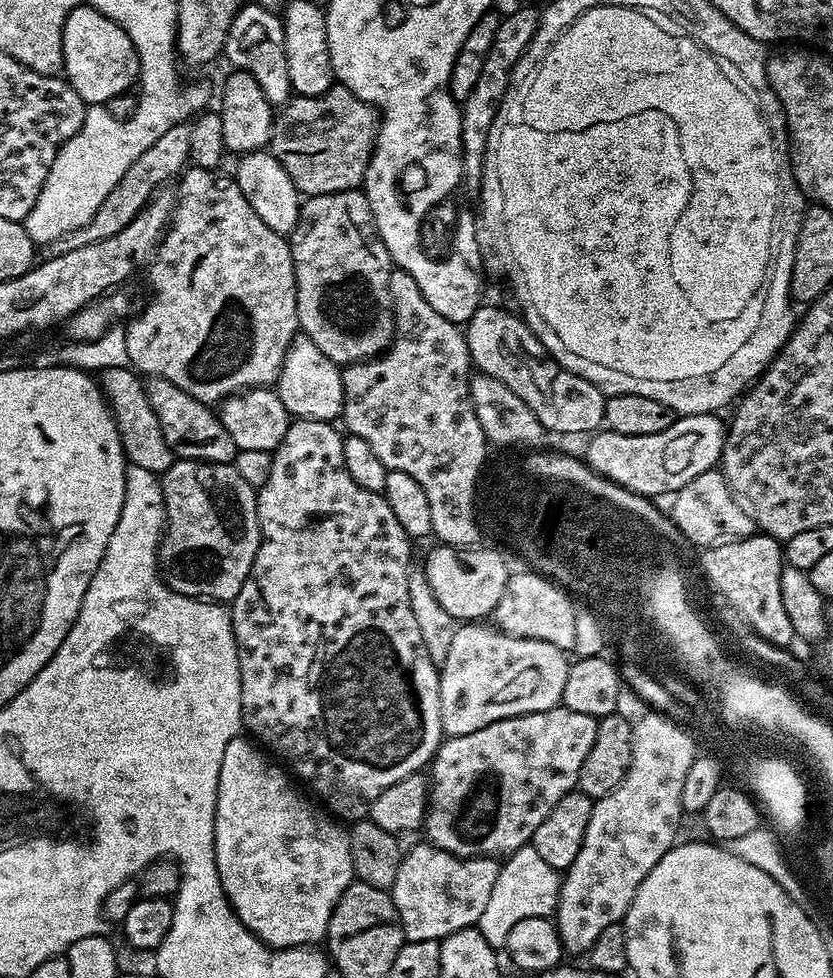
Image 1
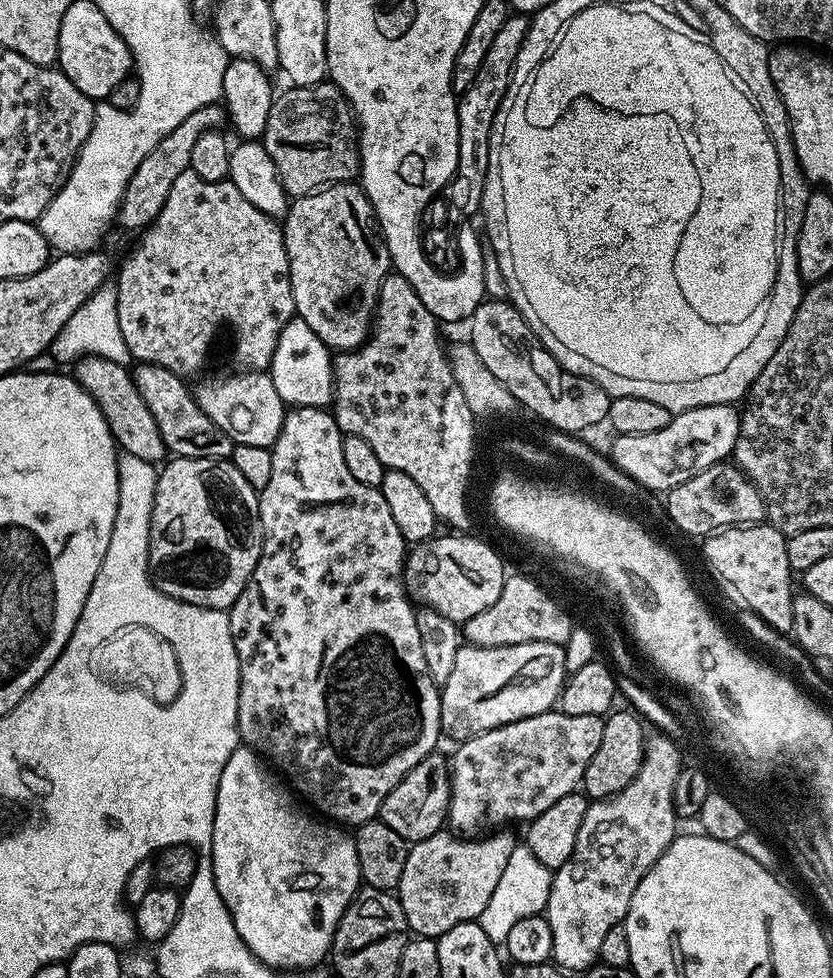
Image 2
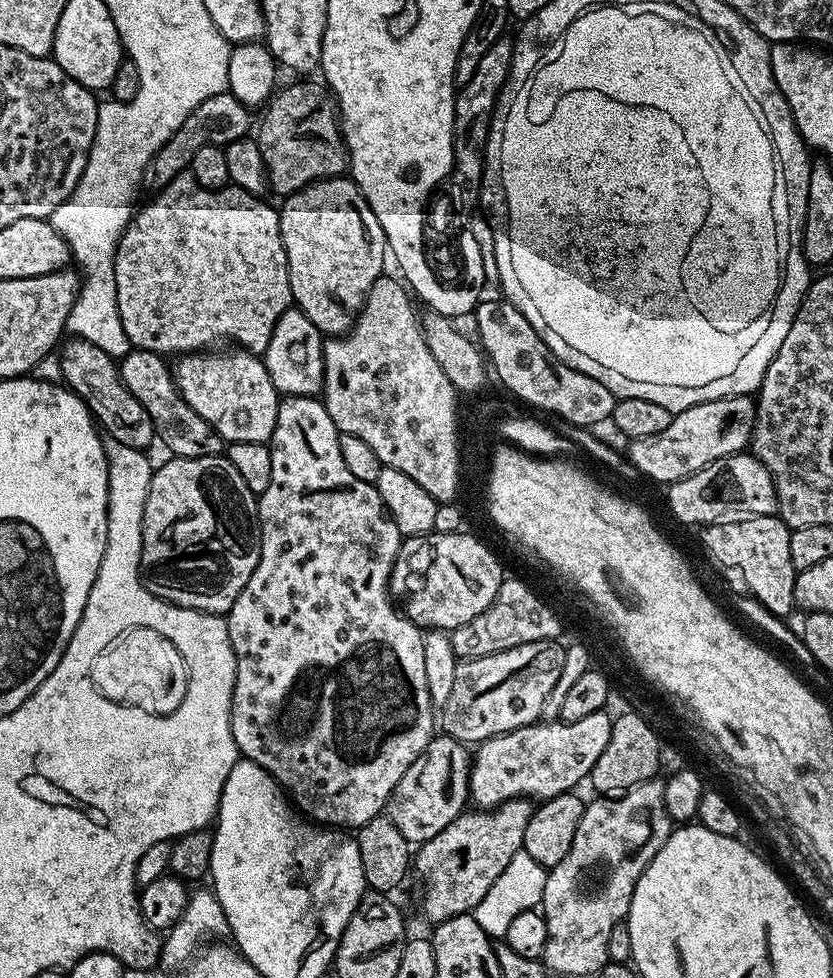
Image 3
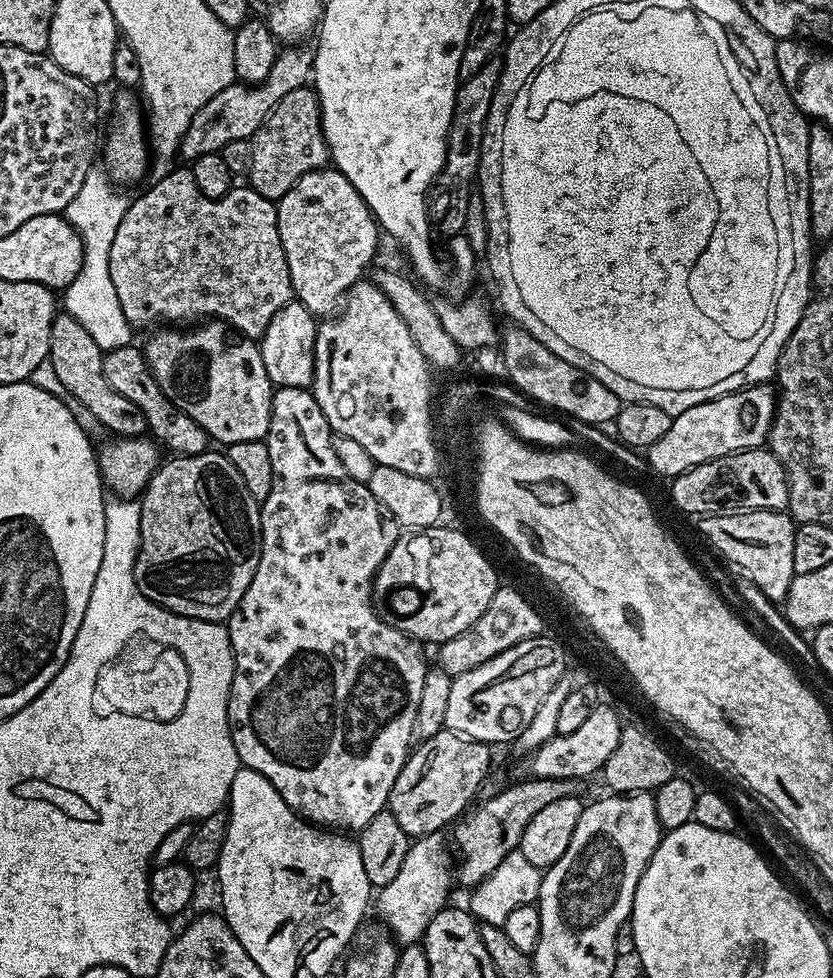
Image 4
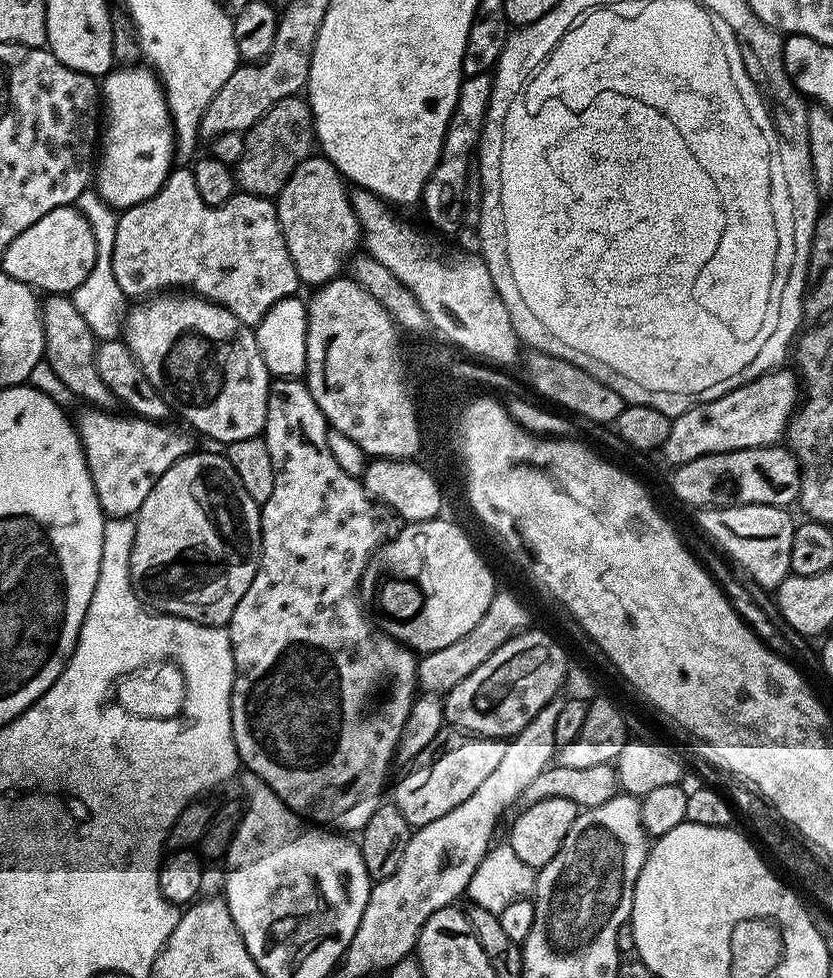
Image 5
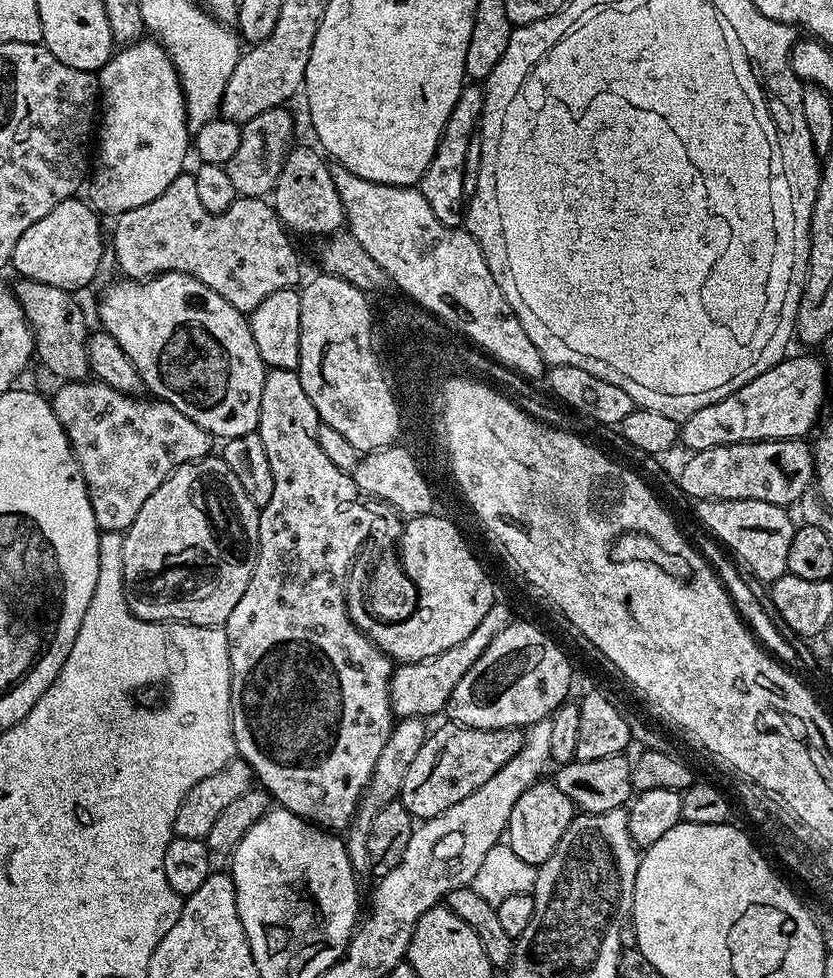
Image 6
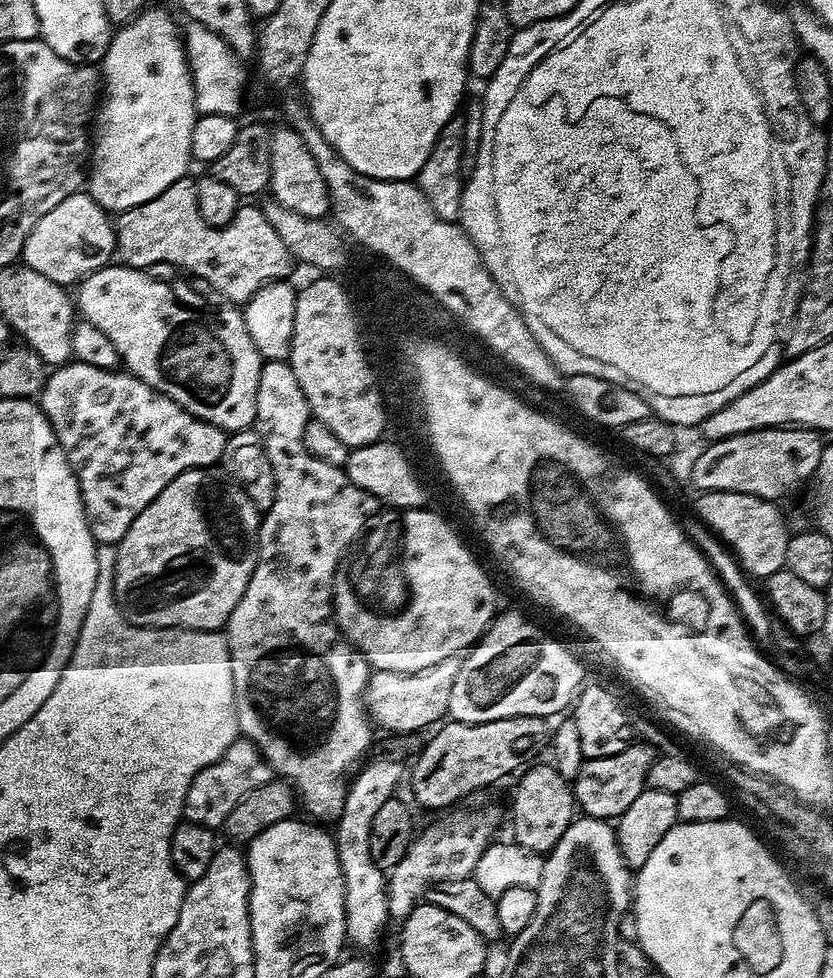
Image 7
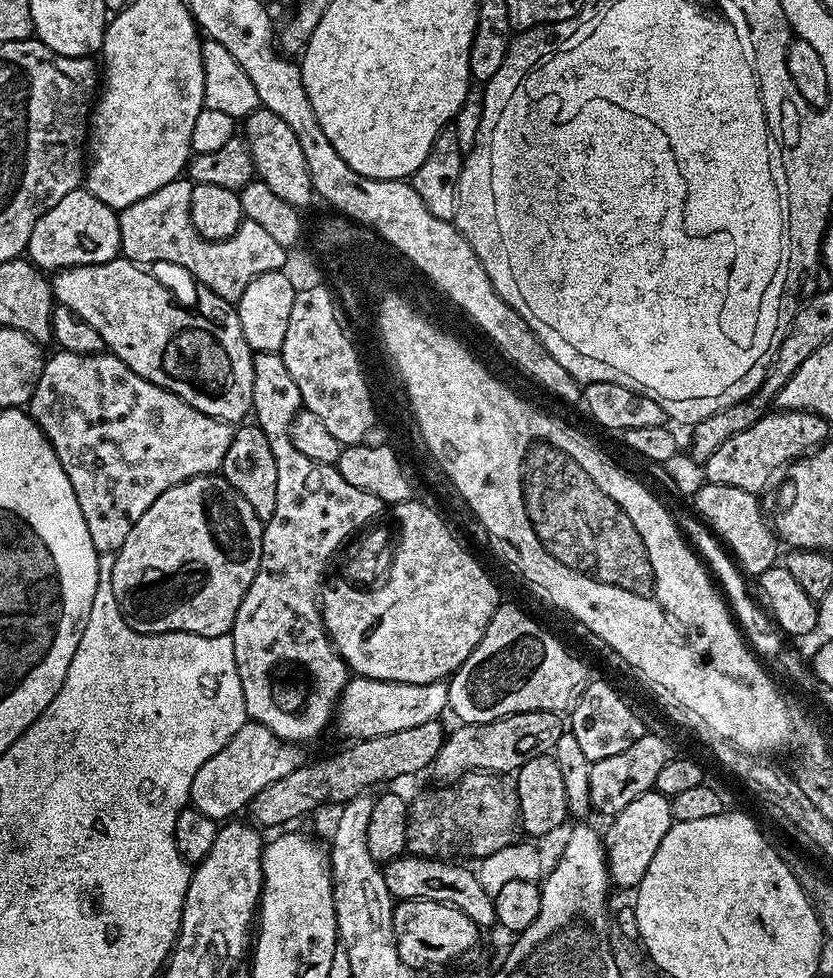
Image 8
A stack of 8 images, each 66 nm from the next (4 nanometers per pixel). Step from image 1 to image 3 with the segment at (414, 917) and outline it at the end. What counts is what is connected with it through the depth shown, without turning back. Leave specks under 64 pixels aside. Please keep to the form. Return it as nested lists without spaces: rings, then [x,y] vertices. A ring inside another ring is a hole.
[[[521,798],[518,800],[507,800],[504,804],[491,810],[465,810],[460,816],[442,830],[442,834],[434,834],[426,843],[419,845],[414,852],[414,872],[420,875],[420,884],[424,887],[424,893],[420,896],[420,908],[424,916],[429,920],[429,925],[435,926],[442,923],[446,918],[454,918],[471,913],[486,898],[486,890],[494,886],[494,881],[510,858],[518,854],[524,847],[524,831],[530,822],[534,811],[531,799]]]

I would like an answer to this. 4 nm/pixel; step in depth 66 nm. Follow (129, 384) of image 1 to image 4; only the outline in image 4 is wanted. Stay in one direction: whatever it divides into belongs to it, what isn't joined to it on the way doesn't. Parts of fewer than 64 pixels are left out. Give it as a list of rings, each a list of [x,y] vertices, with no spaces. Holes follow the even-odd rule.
[[[57,314],[52,323],[50,334],[50,350],[48,351],[47,363],[52,364],[52,372],[56,380],[108,431],[113,437],[121,436],[144,436],[148,432],[148,423],[127,398],[118,394],[110,382],[106,382],[104,373],[104,352],[90,338],[90,333],[74,317],[67,314]]]

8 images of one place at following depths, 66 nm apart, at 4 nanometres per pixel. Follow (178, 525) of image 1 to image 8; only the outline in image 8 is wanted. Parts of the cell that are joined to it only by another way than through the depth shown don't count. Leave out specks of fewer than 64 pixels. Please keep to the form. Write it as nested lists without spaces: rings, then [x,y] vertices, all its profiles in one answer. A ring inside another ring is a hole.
[[[223,475],[195,476],[178,486],[170,486],[170,490],[166,490],[166,494],[158,497],[154,506],[150,506],[150,510],[146,510],[146,514],[142,514],[142,518],[138,518],[138,522],[134,522],[134,530],[130,530],[130,534],[126,534],[126,542],[122,542],[122,546],[115,553],[112,589],[114,598],[118,602],[118,610],[122,610],[122,618],[134,631],[142,634],[189,632],[199,636],[229,635],[234,618],[238,614],[238,606],[242,606],[242,598],[246,594],[246,590],[250,590],[250,582],[254,582],[254,574],[260,565],[263,533],[264,524],[258,518],[258,514],[254,514],[250,502],[246,502],[246,498],[242,498],[242,494],[238,494],[238,490],[234,490],[234,486],[230,486],[230,482],[224,479]]]

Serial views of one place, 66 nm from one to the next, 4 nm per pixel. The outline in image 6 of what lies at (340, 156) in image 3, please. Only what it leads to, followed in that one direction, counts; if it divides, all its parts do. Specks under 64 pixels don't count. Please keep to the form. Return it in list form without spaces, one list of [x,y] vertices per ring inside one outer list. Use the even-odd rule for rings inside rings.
[[[284,106],[271,108],[266,114],[258,114],[258,118],[250,118],[250,122],[241,127],[242,142],[238,142],[238,150],[230,162],[223,164],[237,197],[268,198],[276,191],[278,174],[282,174],[282,166],[294,147],[292,116],[288,110]]]

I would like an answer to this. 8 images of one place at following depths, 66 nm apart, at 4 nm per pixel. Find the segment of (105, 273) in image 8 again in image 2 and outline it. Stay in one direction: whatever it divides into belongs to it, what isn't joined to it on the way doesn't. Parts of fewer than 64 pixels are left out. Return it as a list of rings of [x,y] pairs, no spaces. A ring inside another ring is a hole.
[[[267,371],[224,374],[221,380],[195,385],[194,395],[210,422],[221,428],[233,444],[271,448],[282,430],[286,405],[278,398],[278,390],[274,390],[274,382]]]

